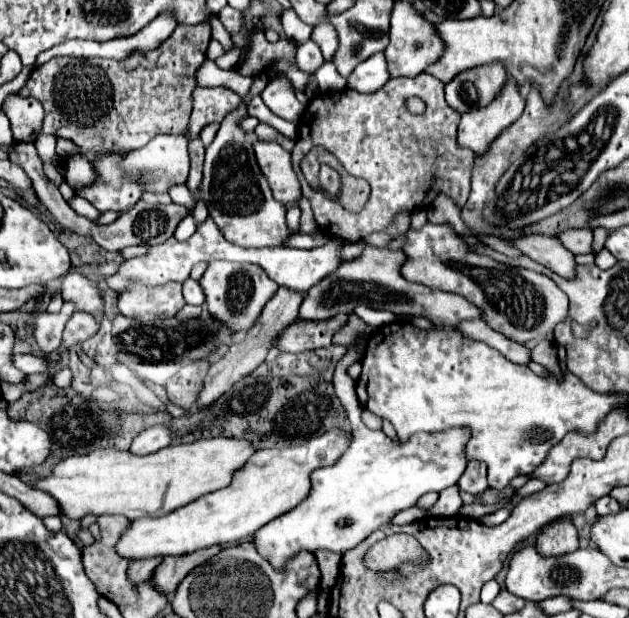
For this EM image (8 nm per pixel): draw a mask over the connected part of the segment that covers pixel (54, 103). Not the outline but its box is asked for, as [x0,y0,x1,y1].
[21,25,211,151]

